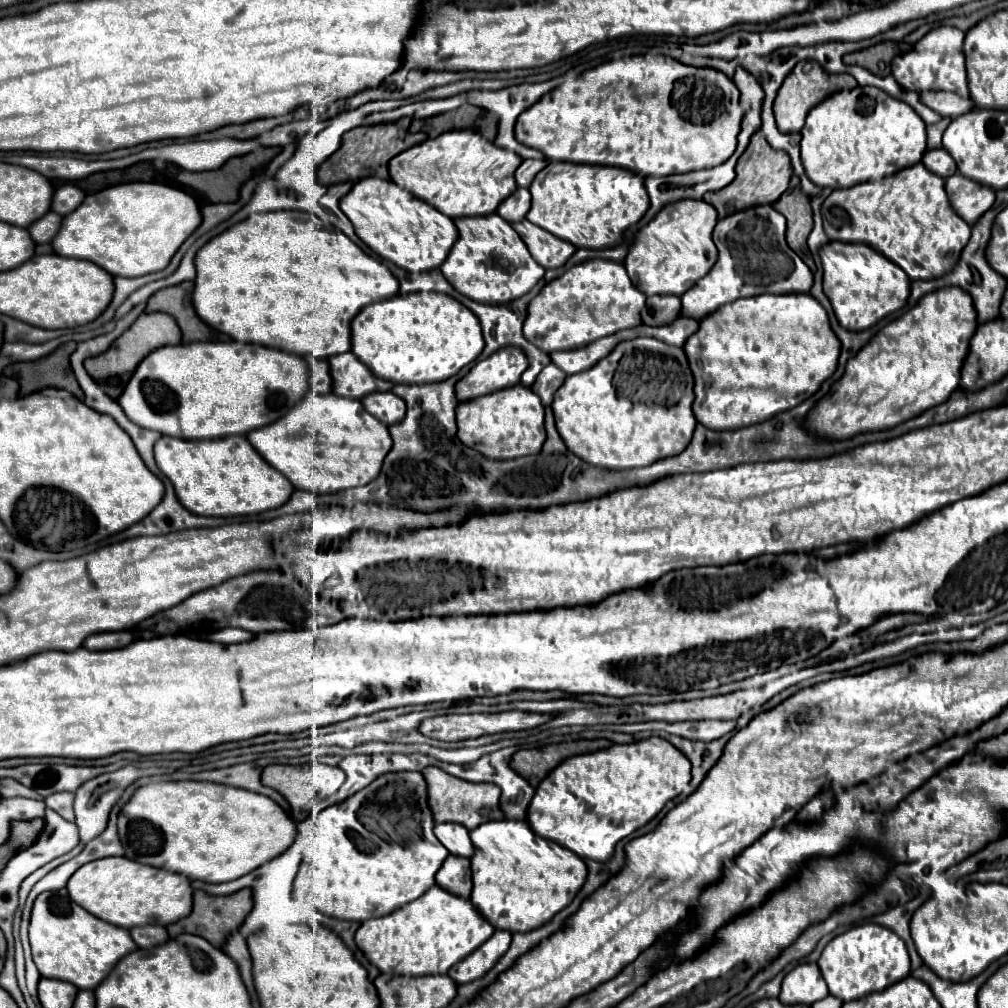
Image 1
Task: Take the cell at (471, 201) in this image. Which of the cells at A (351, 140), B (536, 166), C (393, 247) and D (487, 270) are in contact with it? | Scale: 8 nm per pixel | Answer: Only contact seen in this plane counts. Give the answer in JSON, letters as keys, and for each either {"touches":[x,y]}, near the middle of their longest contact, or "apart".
{"A":{"touches":[389,161]},"B":{"touches":[515,171]},"C":{"touches":[421,199]},"D":{"touches":[474,215]}}

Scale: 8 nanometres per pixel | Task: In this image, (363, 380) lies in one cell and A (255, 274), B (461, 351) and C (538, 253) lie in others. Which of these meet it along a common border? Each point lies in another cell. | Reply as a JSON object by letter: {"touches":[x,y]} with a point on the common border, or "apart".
{"A":{"touches":[339,353]},"B":{"touches":[370,369]},"C":"apart"}

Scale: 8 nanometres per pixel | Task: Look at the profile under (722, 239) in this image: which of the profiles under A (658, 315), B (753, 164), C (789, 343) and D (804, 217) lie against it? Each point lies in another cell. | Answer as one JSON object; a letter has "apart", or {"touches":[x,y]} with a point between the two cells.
{"A":{"touches":[680,306]},"B":{"touches":[744,209]},"C":{"touches":[751,297]},"D":{"touches":[785,231]}}

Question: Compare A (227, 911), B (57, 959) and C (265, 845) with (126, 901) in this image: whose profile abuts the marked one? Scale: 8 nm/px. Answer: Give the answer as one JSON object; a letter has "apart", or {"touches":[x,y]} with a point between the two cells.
{"A":{"touches":[188,914]},"B":{"touches":[92,913]},"C":{"touches":[158,867]}}

